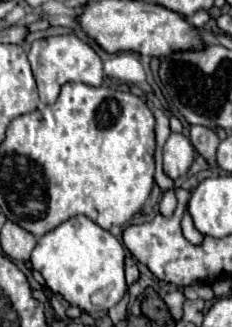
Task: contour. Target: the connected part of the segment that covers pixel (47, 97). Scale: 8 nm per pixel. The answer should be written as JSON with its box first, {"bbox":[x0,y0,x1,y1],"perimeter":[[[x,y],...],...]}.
{"bbox":[28,35,104,105],"perimeter":[[[56,35],[56,37],[46,37],[46,39],[34,41],[28,51],[28,61],[32,65],[32,73],[38,83],[40,101],[44,105],[54,103],[60,93],[60,87],[68,81],[80,81],[80,83],[86,83],[92,87],[100,87],[104,81],[102,59],[96,55],[96,51],[88,43],[84,43],[76,35]]]}

